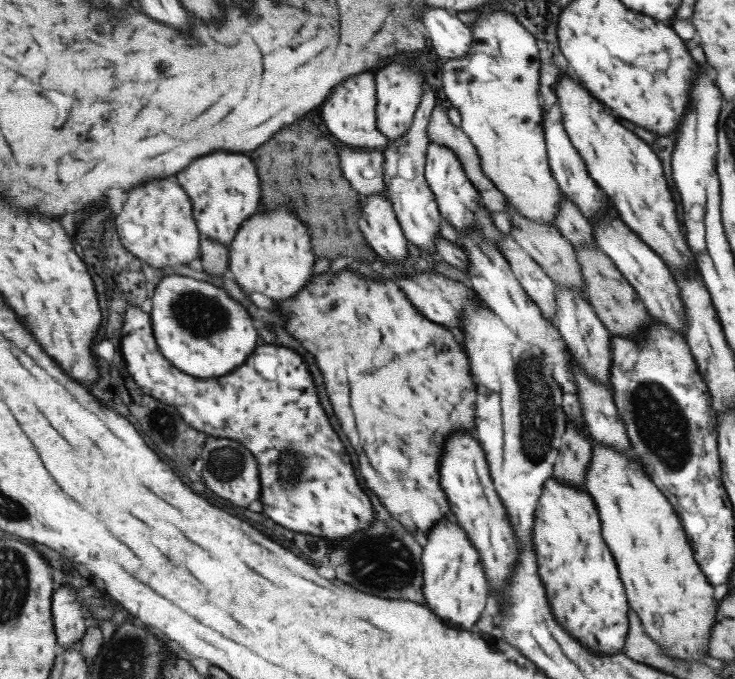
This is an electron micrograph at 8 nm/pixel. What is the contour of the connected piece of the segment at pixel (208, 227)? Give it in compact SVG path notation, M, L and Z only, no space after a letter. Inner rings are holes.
M229 151L213 152L207 154L205 158L199 158L193 162L193 166L189 166L189 170L185 170L185 174L179 174L177 180L181 182L181 186L185 186L185 191L192 198L194 207L194 215L200 227L200 234L207 234L213 240L219 240L226 246L230 247L236 238L237 232L240 232L241 225L255 215L259 210L259 204L262 201L262 180L260 174L257 174L257 168L253 164L253 160L249 156L241 153L233 153Z

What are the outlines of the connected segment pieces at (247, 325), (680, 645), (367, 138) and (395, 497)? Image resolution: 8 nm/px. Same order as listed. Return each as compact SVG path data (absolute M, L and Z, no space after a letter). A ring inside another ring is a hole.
M167 276L153 293L153 326L173 366L199 378L223 376L241 366L257 348L259 334L247 308L225 290L189 276Z
M599 441L594 445L585 484L599 509L604 539L608 542L609 550L612 551L613 560L617 565L628 609L635 611L643 631L655 643L661 645L664 654L683 659L684 662L686 660L700 662L700 656L707 656L709 631L717 620L715 615L717 600L713 597L713 585L705 580L703 572L693 558L687 535L673 510L672 503L667 502L665 495L651 482L634 458Z
M374 70L351 75L333 87L328 94L321 114L332 136L354 147L382 149L390 142L377 126L378 92Z
M348 267L341 269L337 273L326 272L313 275L309 284L305 286L305 290L301 290L301 294L297 294L297 296L293 296L293 298L283 302L283 314L287 318L285 328L287 328L289 336L293 336L303 348L307 348L315 356L315 362L319 364L319 368L323 372L323 378L325 378L329 394L331 394L335 412L337 412L337 416L341 420L341 426L343 426L343 430L347 432L349 440L353 442L353 446L357 448L357 452L361 456L361 470L363 470L363 474L365 474L365 478L369 482L369 488L381 498L385 508L405 528L411 530L411 533L419 535L421 539L429 536L429 531L433 529L433 525L452 512L449 496L439 484L439 480L441 480L439 478L439 462L441 462L441 454L443 454L443 442L445 442L447 434L457 430L457 428L467 428L467 430L471 428L471 432L475 430L477 386L475 386L475 380L473 380L469 354L461 346L459 336L441 323L432 322L432 320L423 315L394 279L387 279L380 275L379 279L375 280L371 276L365 277L361 275L361 272L351 270Z

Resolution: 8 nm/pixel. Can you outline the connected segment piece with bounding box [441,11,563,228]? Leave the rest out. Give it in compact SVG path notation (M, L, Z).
M492 11L489 13L482 13L473 22L473 49L472 53L467 54L463 58L453 58L442 62L441 76L442 76L442 90L446 95L446 98L452 103L455 108L460 112L462 118L461 128L472 139L473 144L477 147L480 153L481 162L485 175L496 184L497 188L503 192L503 195L507 198L507 202L510 202L514 208L517 208L522 216L533 219L535 221L543 221L543 223L553 223L555 227L559 228L555 221L560 208L563 192L557 183L557 179L553 177L553 170L551 170L551 164L548 156L548 143L545 138L544 128L544 106L543 100L540 96L541 88L541 54L539 48L537 48L537 40L533 38L533 34L511 14L505 14L505 11Z

